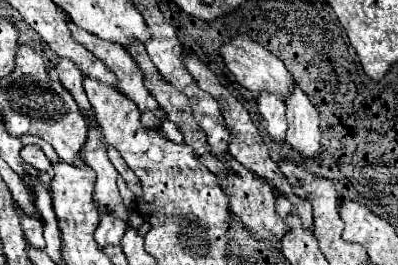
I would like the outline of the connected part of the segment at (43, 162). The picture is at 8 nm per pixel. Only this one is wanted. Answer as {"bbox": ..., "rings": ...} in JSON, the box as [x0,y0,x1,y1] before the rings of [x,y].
{"bbox":[21,146,51,172],"rings":[[[23,146],[21,158],[37,170],[43,170],[43,172],[51,170],[51,162],[47,160],[47,156],[43,154],[43,150],[39,146]]]}

